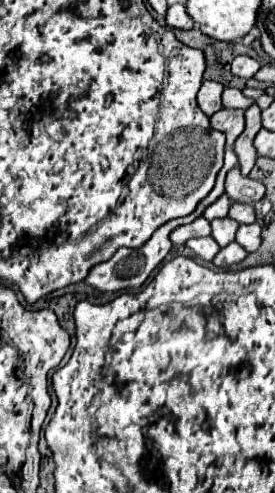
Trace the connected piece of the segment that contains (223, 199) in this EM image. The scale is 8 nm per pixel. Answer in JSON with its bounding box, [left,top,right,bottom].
[204,194,232,220]

